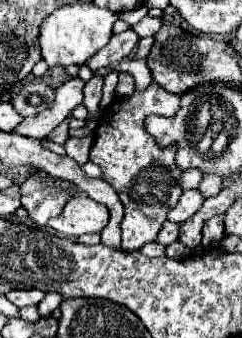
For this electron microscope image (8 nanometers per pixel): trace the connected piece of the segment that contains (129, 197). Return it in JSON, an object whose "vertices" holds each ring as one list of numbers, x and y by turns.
{"vertices":[[151,82,141,92,135,90,131,96,117,98,107,110,103,110,101,120,97,124,89,160,103,170,103,180,117,190,125,206,125,218,121,222,121,230,123,230,123,250,127,252,139,250,143,244,155,240,157,232,161,230,167,218,167,212,179,202,183,194,177,184,181,170,177,170,175,164,175,146,165,146,165,148,157,146,153,136,145,130,147,116,151,114,173,116,179,110,179,102,181,96,169,94,161,90,161,86]]}

